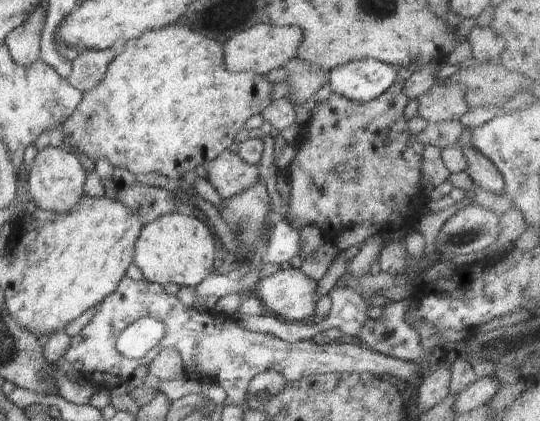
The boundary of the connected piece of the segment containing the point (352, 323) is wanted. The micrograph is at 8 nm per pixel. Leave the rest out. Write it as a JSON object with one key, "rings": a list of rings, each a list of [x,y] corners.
{"rings":[[[336,282],[329,295],[332,306],[328,319],[318,321],[318,325],[324,329],[337,327],[346,335],[360,335],[363,321],[368,318],[362,295],[346,286],[346,282]]]}

